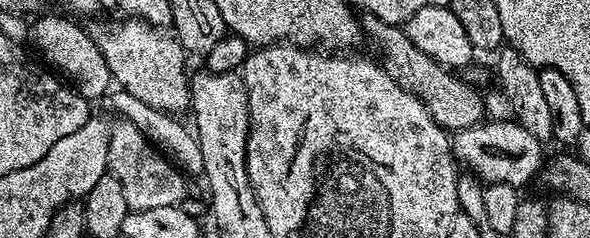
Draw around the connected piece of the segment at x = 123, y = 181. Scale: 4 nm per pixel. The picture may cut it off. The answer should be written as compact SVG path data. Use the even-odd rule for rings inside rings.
M117 121L117 124L115 122L112 124L109 132L107 171L117 178L119 185L123 185L123 197L127 197L130 211L163 209L163 205L176 207L186 202L184 200L186 176L150 143L145 134L130 123Z

